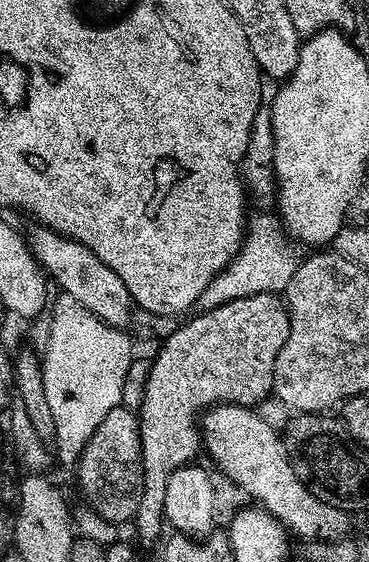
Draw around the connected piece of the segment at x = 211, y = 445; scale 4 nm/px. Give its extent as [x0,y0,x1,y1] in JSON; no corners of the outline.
[199,403,352,541]

